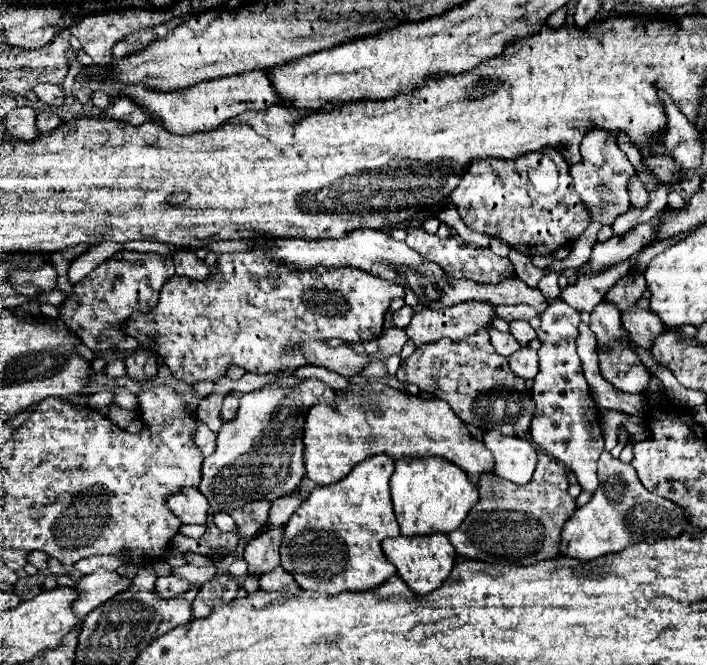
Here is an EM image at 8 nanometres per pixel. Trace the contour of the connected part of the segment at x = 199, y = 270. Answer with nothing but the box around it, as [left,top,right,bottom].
[174,250,210,280]

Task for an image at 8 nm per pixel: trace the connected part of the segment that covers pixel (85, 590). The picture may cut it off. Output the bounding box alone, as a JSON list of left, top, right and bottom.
[72,570,132,620]

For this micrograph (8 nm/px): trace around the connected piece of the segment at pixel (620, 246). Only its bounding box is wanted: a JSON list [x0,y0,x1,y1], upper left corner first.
[576,212,664,276]

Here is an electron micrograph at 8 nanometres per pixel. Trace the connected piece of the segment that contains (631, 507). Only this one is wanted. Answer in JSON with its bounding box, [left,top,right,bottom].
[560,452,690,560]

